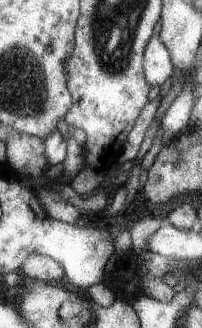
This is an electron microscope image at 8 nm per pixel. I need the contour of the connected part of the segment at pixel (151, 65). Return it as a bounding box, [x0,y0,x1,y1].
[144,34,174,88]

